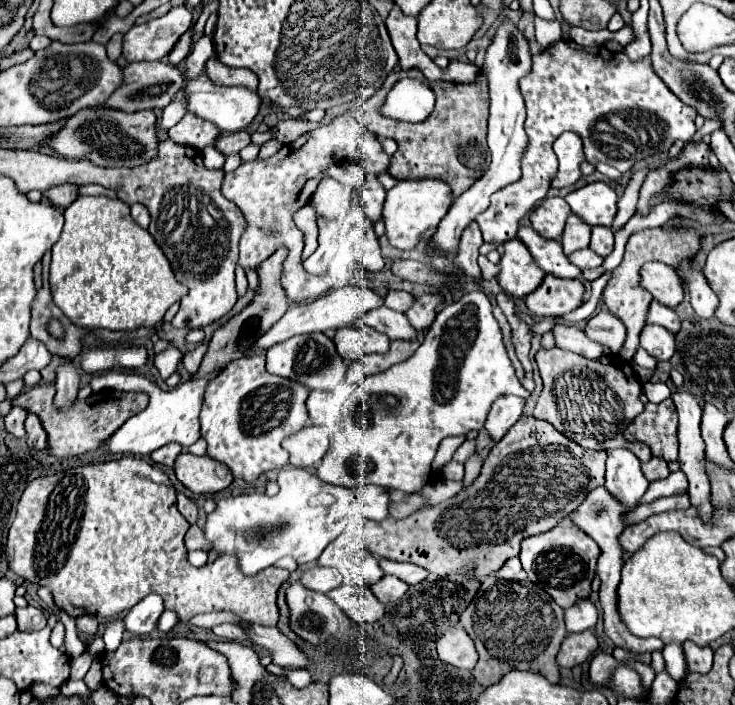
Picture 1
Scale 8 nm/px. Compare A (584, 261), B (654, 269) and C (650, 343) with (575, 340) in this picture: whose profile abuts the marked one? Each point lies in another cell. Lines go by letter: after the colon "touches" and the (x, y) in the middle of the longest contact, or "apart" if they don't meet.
A: apart
B: apart
C: apart

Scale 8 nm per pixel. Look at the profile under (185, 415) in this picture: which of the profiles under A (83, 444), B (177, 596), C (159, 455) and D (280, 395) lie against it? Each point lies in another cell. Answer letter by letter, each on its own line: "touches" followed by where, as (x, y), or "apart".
A: touches (125, 421)
B: touches (131, 455)
C: touches (166, 444)
D: touches (201, 404)

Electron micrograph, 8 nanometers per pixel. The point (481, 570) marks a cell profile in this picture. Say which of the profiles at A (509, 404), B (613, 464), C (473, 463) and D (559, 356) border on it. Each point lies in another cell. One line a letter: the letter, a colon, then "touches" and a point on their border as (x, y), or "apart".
A: touches (509, 429)
B: touches (605, 468)
C: touches (477, 477)
D: touches (567, 435)

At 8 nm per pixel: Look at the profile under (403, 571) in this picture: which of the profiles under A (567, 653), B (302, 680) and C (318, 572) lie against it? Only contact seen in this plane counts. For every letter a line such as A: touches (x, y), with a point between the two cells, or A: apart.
A: apart
B: apart
C: apart

